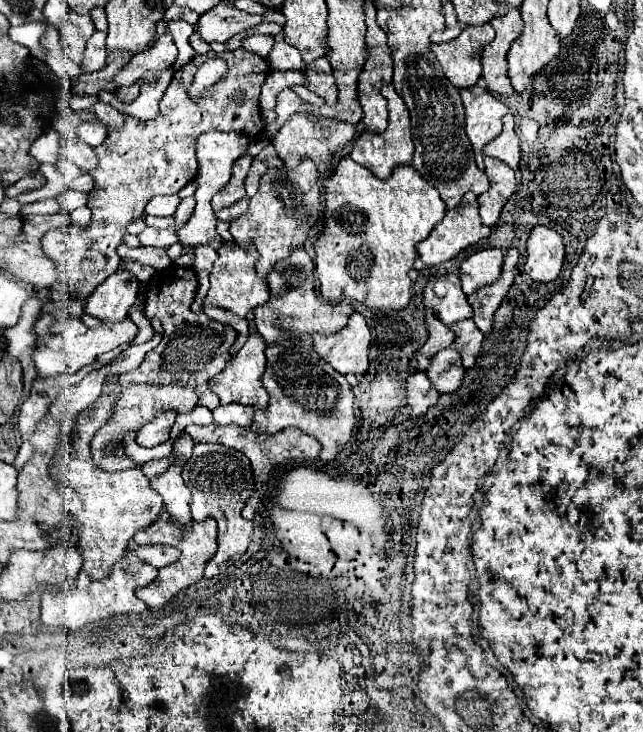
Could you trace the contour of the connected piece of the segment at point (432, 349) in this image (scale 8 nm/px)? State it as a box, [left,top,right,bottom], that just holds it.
[419,311,455,357]

